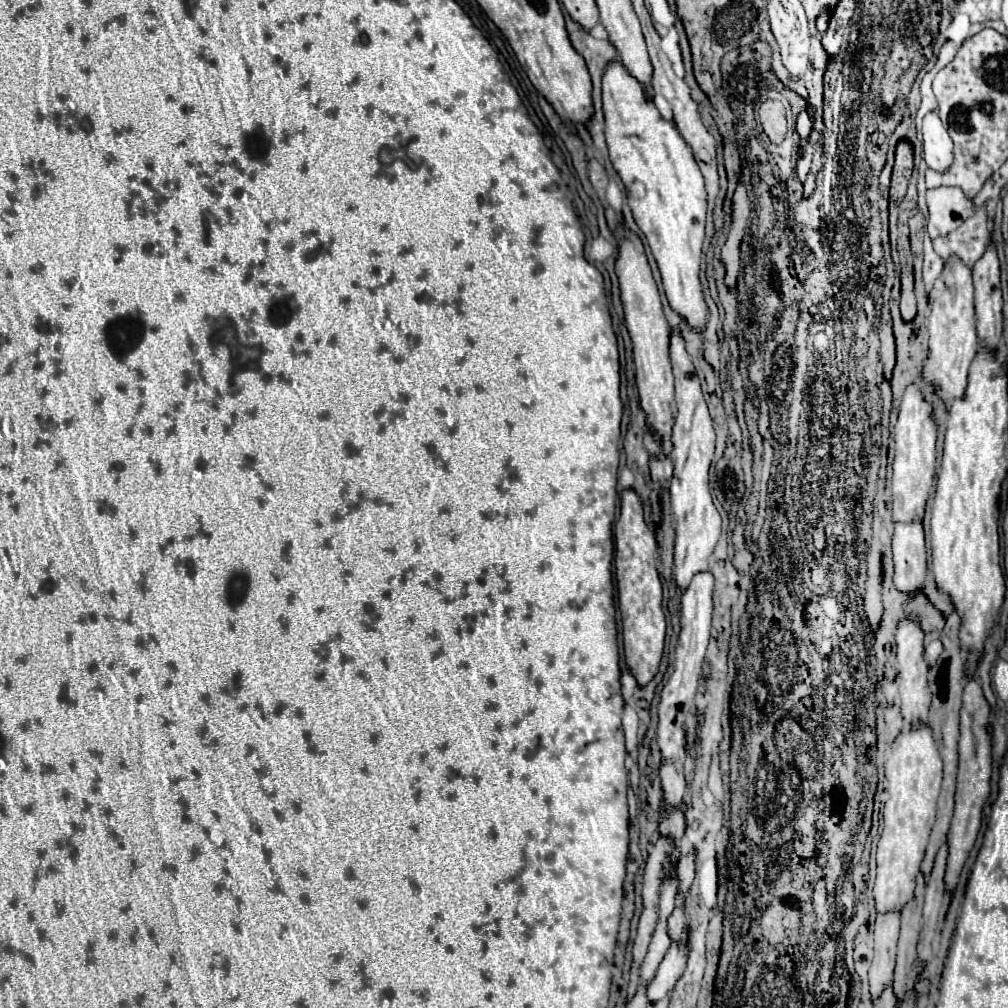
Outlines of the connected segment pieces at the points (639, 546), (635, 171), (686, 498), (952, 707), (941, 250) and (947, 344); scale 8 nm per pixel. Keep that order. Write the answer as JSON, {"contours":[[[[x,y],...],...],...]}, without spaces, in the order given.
{"contours":[[[[635,491],[621,493],[621,517],[615,525],[615,577],[619,609],[623,617],[625,661],[639,687],[645,687],[657,673],[665,641],[665,615],[661,609],[661,579],[657,573],[657,541],[643,521],[641,501]]],[[[619,59],[607,63],[603,73],[603,111],[605,111],[605,137],[611,163],[627,189],[627,201],[633,211],[635,223],[645,233],[653,257],[659,265],[667,299],[671,307],[679,311],[695,329],[703,329],[707,321],[707,305],[703,301],[699,285],[699,263],[701,263],[701,245],[705,237],[707,195],[701,171],[691,155],[691,147],[687,147],[687,141],[683,139],[683,135],[679,135],[679,127],[675,127],[675,121],[665,119],[659,113],[655,103],[647,97],[643,83],[639,83],[627,71],[627,67],[623,67]]],[[[679,329],[671,331],[671,365],[673,365],[673,375],[675,375],[675,399],[677,399],[677,419],[673,425],[673,479],[669,487],[671,495],[671,513],[675,519],[675,531],[677,531],[677,541],[675,541],[675,581],[681,589],[685,589],[691,581],[691,577],[697,571],[707,569],[707,557],[711,555],[719,535],[721,535],[721,517],[711,501],[711,491],[707,485],[707,471],[713,459],[715,451],[715,429],[713,429],[713,419],[709,415],[701,383],[697,377],[697,369],[685,349],[685,339]]],[[[953,611],[947,617],[947,623],[943,627],[943,647],[945,651],[939,655],[937,663],[933,667],[929,667],[929,689],[931,689],[931,709],[929,709],[929,727],[933,729],[939,753],[943,757],[943,787],[941,787],[941,797],[939,797],[939,809],[937,809],[937,821],[927,845],[927,853],[923,859],[923,873],[929,875],[935,853],[939,849],[939,845],[945,841],[947,831],[949,831],[949,823],[953,817],[953,797],[955,797],[955,779],[957,779],[957,739],[959,739],[959,709],[961,709],[961,691],[965,685],[963,679],[963,661],[965,661],[965,651],[959,643],[959,627],[961,627],[961,619],[957,615],[957,611]]],[[[977,209],[973,217],[969,217],[959,229],[953,233],[933,239],[935,251],[947,261],[951,255],[959,255],[969,267],[983,255],[987,243],[991,239],[991,225],[985,209]]],[[[951,259],[943,267],[945,291],[935,299],[929,315],[929,359],[923,367],[923,377],[933,381],[939,389],[939,397],[949,403],[955,397],[961,397],[967,385],[967,371],[979,347],[975,331],[975,305],[973,305],[973,279],[971,269],[959,259]]]]}

